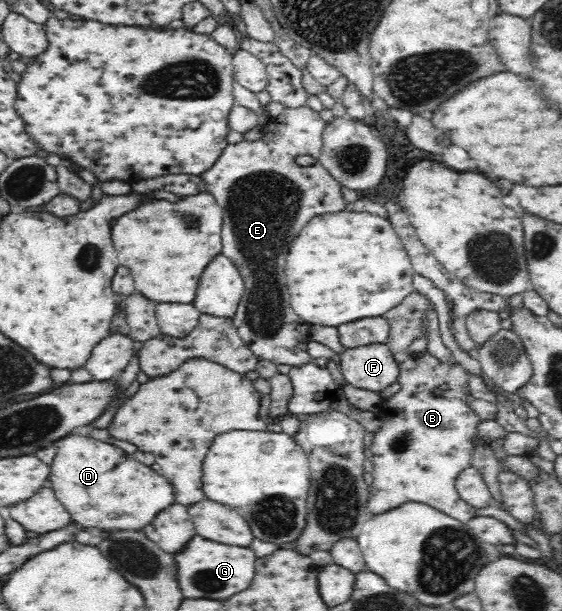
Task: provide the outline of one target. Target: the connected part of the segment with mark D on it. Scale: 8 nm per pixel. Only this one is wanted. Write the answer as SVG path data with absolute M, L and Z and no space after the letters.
M70 434L58 440L55 446L58 446L58 452L49 466L52 478L48 484L54 489L56 498L68 510L74 529L98 528L102 532L140 532L164 508L176 504L174 486L168 482L168 477L152 469L152 466L138 462L131 453L112 443L104 443L91 436Z

